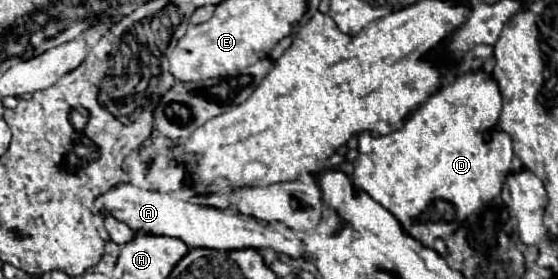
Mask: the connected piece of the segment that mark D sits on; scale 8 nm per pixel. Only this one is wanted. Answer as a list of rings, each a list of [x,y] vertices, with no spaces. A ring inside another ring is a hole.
[[[466,72],[456,76],[414,110],[396,132],[378,138],[368,132],[358,136],[354,188],[384,206],[396,218],[400,230],[420,246],[448,238],[464,218],[500,194],[502,180],[510,172],[510,136],[494,130],[490,142],[482,138],[498,120],[502,104],[496,82],[486,74]]]

